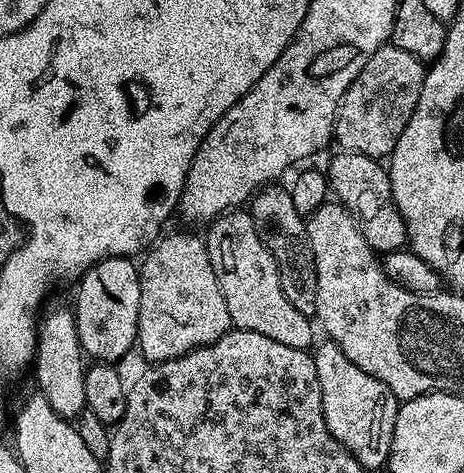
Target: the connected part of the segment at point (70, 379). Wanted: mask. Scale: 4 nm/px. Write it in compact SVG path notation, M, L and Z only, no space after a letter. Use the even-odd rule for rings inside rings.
M48 305L42 311L37 327L37 341L35 343L35 356L33 359L33 371L35 370L35 382L38 393L49 400L49 406L53 412L68 420L86 411L85 404L85 372L88 363L79 337L77 336L77 324L75 323L75 311L70 305Z

